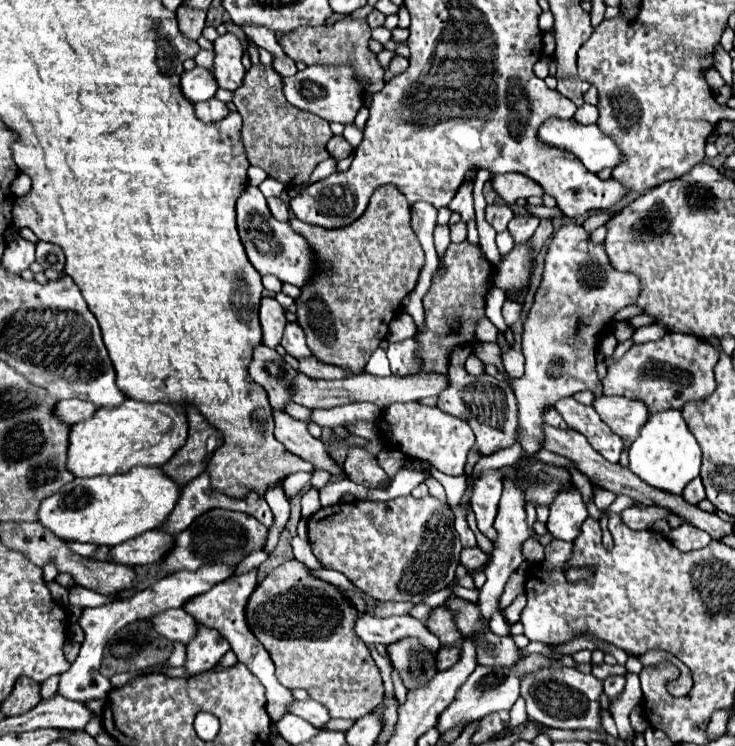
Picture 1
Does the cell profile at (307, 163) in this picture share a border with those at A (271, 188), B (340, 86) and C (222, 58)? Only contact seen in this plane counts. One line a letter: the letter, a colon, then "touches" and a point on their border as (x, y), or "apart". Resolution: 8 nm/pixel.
A: touches (278, 181)
B: touches (297, 107)
C: touches (241, 82)

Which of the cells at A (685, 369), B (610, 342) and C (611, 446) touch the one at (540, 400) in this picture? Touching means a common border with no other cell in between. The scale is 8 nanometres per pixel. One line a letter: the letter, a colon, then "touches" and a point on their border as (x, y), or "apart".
A: touches (601, 385)
B: touches (598, 341)
C: touches (561, 398)

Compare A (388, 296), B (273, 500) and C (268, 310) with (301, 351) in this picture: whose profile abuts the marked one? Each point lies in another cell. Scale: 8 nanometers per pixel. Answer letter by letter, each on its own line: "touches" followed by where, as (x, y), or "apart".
A: touches (305, 338)
B: apart
C: touches (282, 333)

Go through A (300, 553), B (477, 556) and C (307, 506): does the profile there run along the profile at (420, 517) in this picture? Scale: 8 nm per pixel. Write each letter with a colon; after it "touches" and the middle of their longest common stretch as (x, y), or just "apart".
A: touches (315, 555)
B: touches (459, 555)
C: touches (315, 513)

